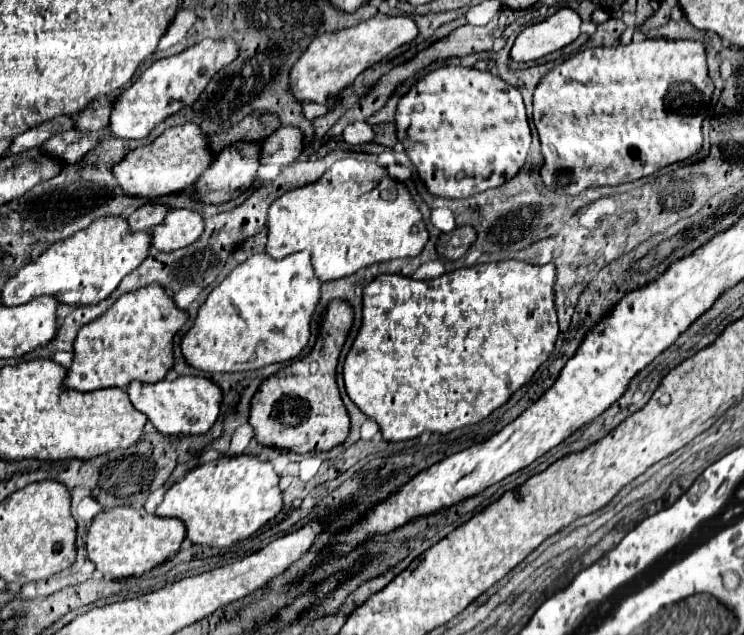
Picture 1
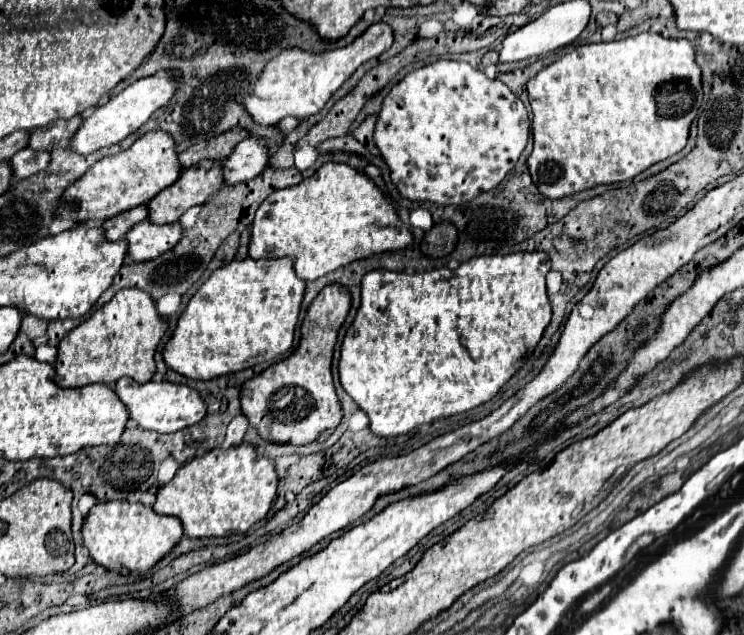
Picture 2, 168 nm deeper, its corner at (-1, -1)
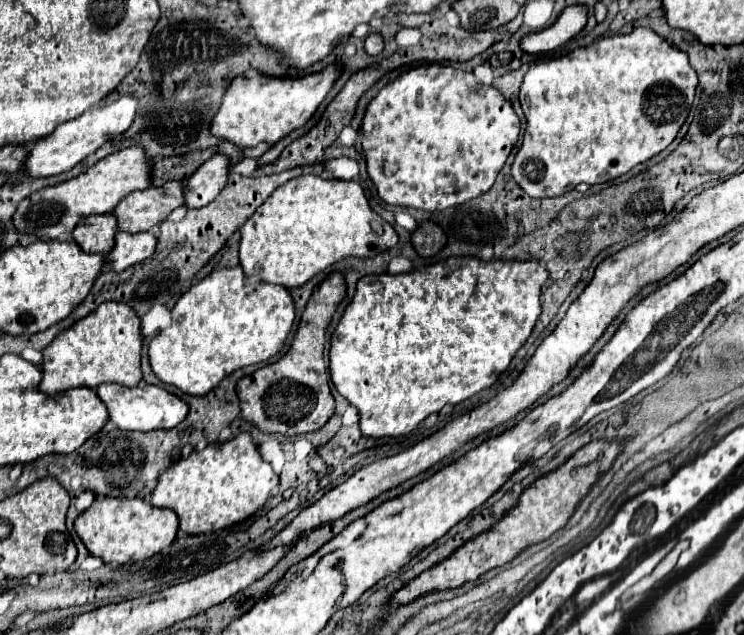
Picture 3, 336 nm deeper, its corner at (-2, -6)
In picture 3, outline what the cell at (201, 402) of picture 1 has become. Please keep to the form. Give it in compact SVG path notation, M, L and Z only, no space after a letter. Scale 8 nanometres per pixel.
M102 383L98 387L98 397L104 401L110 421L124 431L156 431L172 429L188 417L188 403L180 397L168 393L156 385L138 385L138 387L118 387L116 383Z

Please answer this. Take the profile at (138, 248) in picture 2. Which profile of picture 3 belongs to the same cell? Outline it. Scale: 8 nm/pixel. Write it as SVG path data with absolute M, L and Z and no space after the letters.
M120 231L116 235L114 249L106 255L106 267L112 267L114 271L124 271L152 257L156 251L156 245L158 245L158 239L150 231L138 233L138 235Z

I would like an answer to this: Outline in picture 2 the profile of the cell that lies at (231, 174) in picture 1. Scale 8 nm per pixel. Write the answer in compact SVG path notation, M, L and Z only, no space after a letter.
M201 160L199 164L183 170L177 178L175 184L167 186L165 190L161 190L155 198L151 198L147 202L147 220L153 222L153 224L171 224L171 222L177 222L179 216L189 210L191 206L197 206L197 204L203 204L211 194L219 192L223 188L221 184L221 164L219 162L213 162L213 160Z

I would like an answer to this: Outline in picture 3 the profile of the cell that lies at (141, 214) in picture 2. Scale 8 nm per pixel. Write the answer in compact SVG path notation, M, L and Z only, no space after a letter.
M92 215L78 223L74 229L76 243L90 253L108 253L114 247L118 233L118 219L114 215Z

